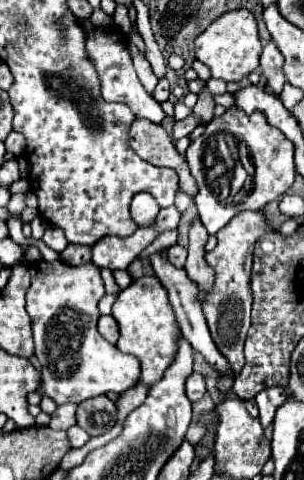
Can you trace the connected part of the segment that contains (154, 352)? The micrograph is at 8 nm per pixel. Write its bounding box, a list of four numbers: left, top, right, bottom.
[112,275,182,385]

